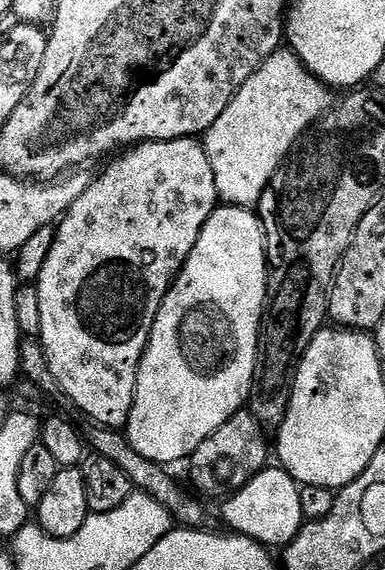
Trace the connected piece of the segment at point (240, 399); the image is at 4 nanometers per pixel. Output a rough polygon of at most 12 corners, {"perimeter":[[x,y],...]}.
{"perimeter":[[217,205],[166,292],[126,427],[191,459],[245,409],[270,263]]}

